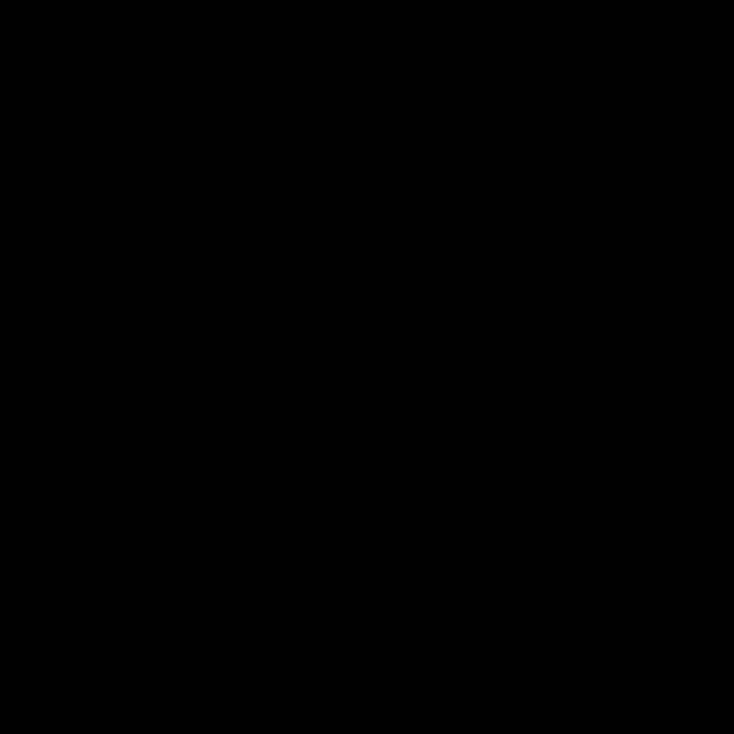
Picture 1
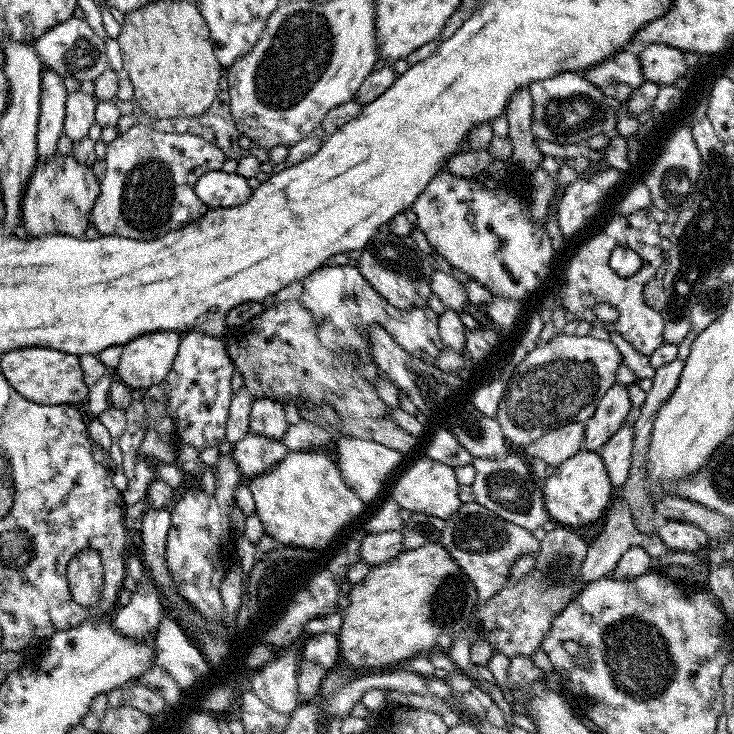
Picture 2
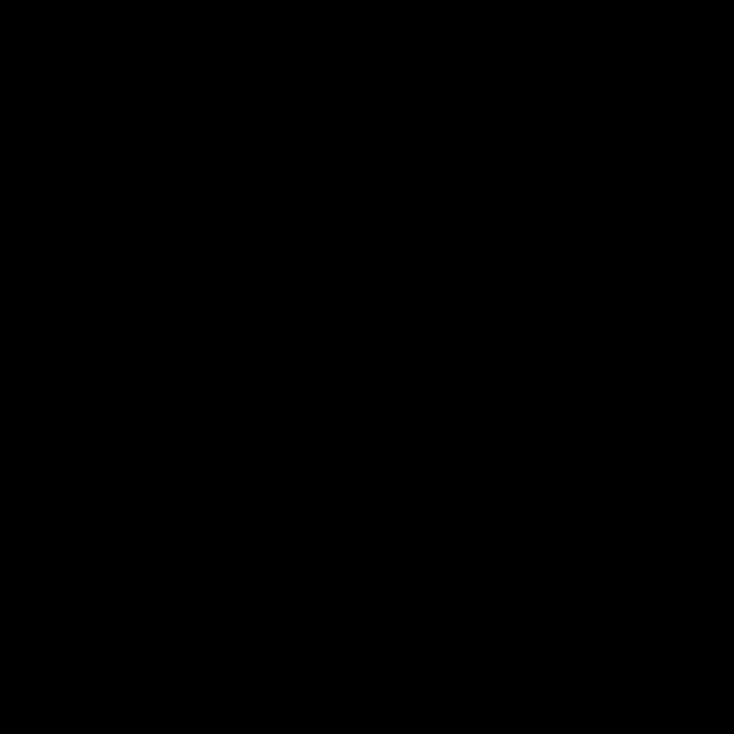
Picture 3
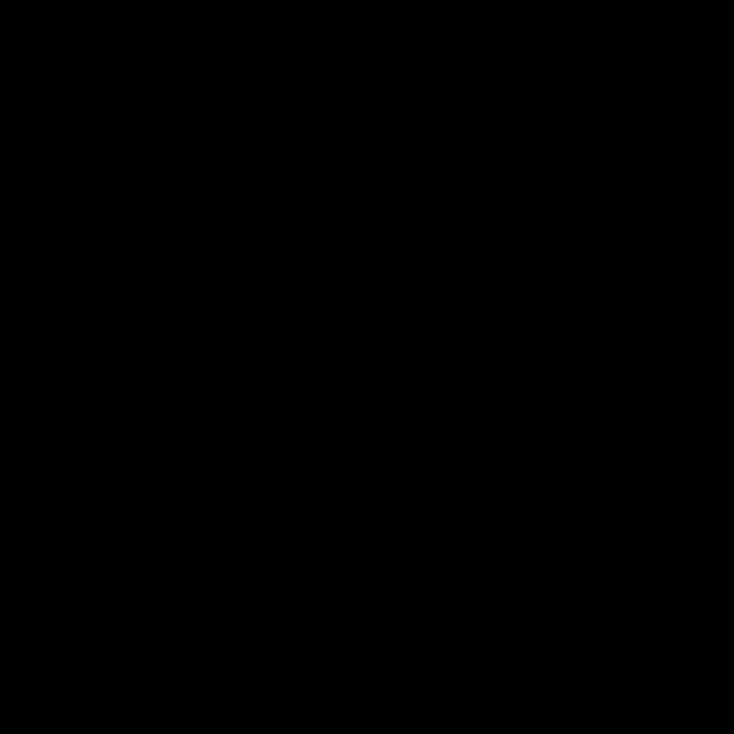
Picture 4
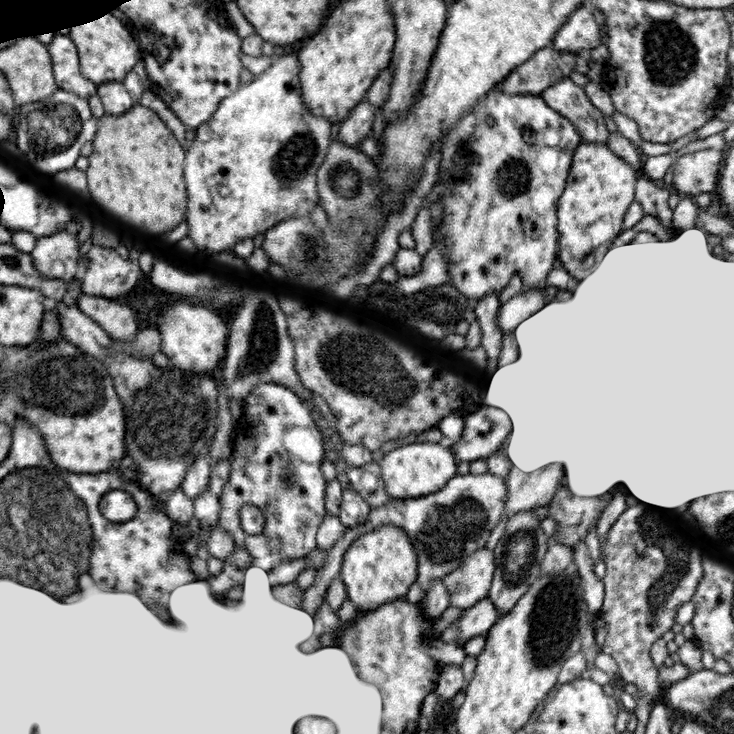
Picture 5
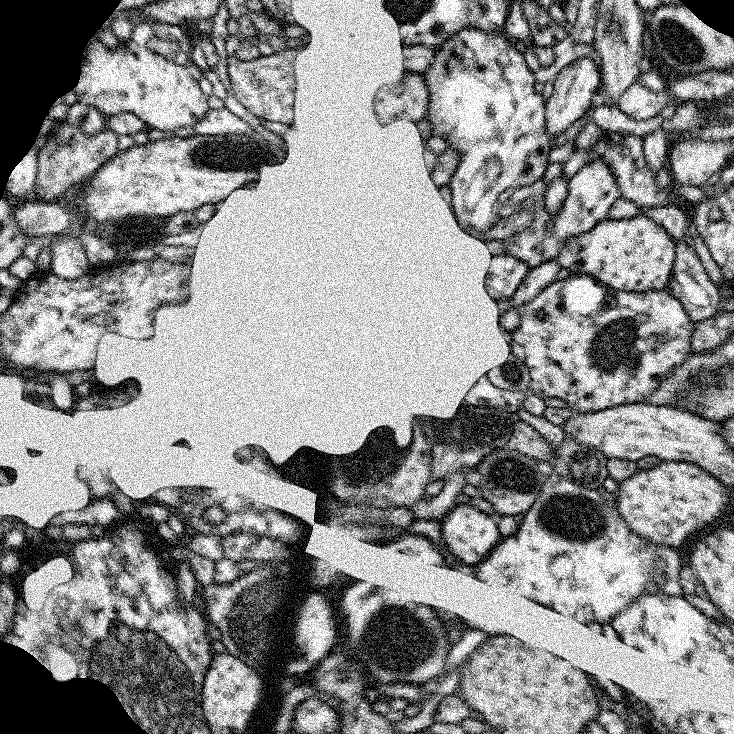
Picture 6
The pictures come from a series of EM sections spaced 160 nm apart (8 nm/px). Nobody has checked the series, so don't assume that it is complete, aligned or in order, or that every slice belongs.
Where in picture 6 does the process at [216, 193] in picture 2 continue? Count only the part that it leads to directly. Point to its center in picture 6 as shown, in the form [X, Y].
[471, 535]

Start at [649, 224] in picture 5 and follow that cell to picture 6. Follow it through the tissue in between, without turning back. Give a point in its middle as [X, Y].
[591, 195]

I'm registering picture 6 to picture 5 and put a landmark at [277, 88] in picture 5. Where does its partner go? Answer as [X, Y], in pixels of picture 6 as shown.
[656, 555]

